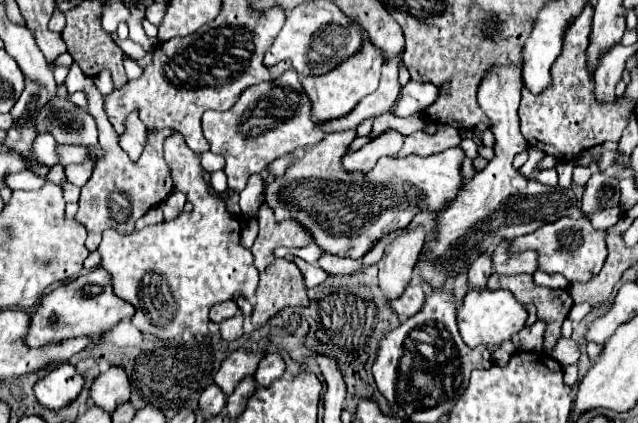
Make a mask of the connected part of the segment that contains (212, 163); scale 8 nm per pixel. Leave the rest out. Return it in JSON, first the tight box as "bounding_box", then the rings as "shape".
{"bounding_box":[201,151,225,173],"shape":[[[205,151],[205,153],[201,153],[201,161],[203,161],[203,165],[205,165],[205,171],[209,171],[209,173],[213,173],[213,171],[219,171],[219,169],[223,169],[223,167],[225,167],[225,163],[223,163],[223,157],[217,157],[217,155],[213,155],[211,151]]]}

